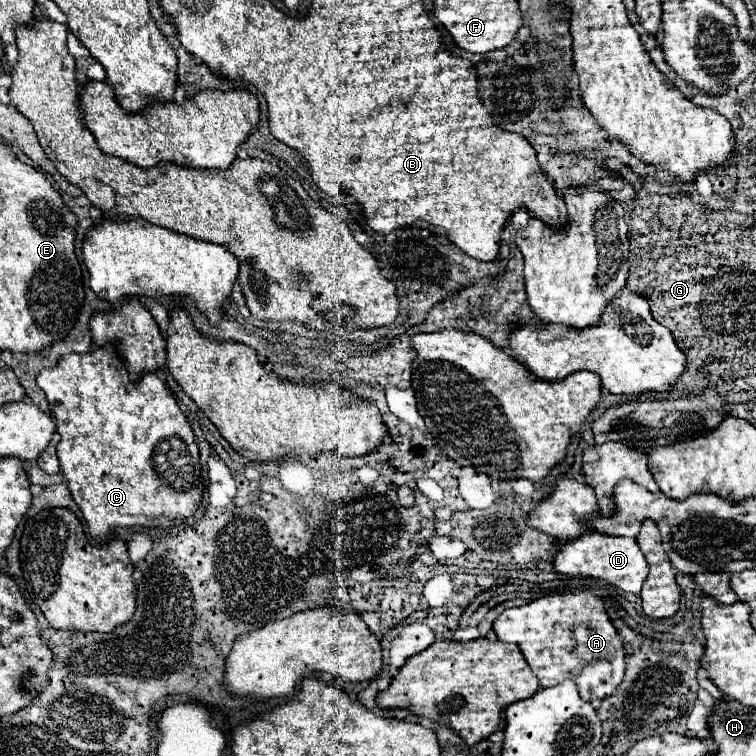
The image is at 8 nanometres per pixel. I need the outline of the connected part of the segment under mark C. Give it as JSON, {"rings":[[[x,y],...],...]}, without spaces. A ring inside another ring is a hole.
{"rings":[[[93,344],[87,354],[69,354],[55,368],[41,370],[37,376],[61,436],[57,446],[61,472],[69,480],[71,496],[89,524],[91,538],[101,544],[111,538],[115,528],[153,528],[157,518],[167,518],[169,522],[191,518],[205,494],[199,448],[173,394],[157,374],[143,374],[137,384],[127,380],[121,372],[121,360],[111,346],[99,348]]]}

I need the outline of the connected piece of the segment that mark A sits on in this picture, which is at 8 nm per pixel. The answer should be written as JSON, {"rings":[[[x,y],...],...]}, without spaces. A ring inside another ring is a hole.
{"rings":[[[543,596],[525,606],[503,610],[493,622],[501,642],[519,646],[541,688],[573,680],[585,702],[609,698],[625,672],[623,640],[613,628],[599,596]]]}

